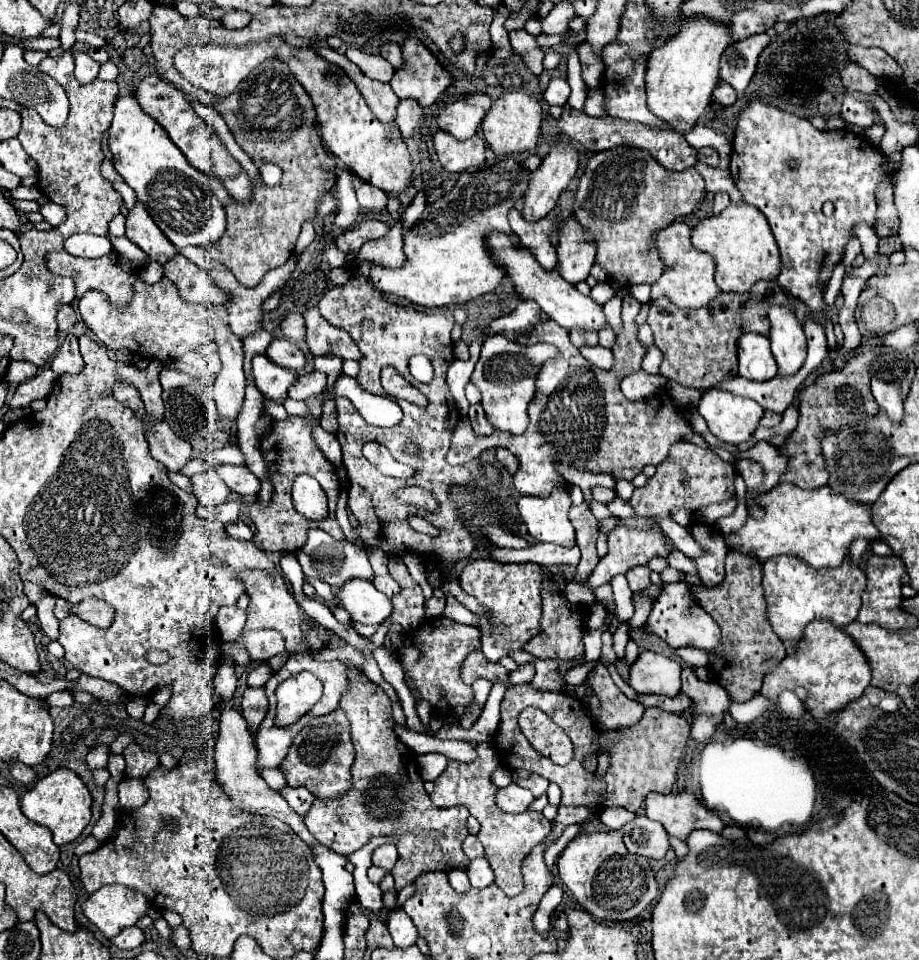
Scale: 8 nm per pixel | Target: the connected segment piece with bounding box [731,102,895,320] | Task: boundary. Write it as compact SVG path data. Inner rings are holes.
M761 102L749 104L737 120L735 138L733 138L733 156L731 156L731 176L735 186L741 192L743 202L759 208L775 232L777 246L781 250L781 274L777 278L779 286L787 290L791 296L799 298L805 306L809 306L811 314L817 320L827 318L827 304L823 298L823 290L831 280L831 272L843 260L843 246L853 238L853 228L861 222L869 226L877 226L877 198L875 190L879 182L889 180L895 170L891 170L891 162L887 156L871 144L871 140L863 134L855 134L851 130L817 130L809 120L799 118L795 114L783 112L775 106L767 106ZM795 160L795 168L789 162ZM831 200L835 204L835 214L825 216L823 204Z

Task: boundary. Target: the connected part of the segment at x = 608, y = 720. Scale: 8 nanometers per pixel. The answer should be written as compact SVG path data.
M597 662L589 672L589 684L601 700L601 710L597 716L599 728L627 728L641 720L643 706L629 700L611 680L607 666Z

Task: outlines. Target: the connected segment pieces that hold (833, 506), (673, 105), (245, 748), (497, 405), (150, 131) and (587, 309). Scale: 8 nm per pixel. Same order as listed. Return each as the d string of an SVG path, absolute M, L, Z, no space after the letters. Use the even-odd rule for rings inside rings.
M785 482L765 492L763 498L759 496L759 502L767 510L765 518L747 518L747 524L739 532L729 534L725 542L729 548L739 548L745 554L755 554L755 558L759 558L761 562L771 556L793 554L813 568L839 566L845 560L849 546L855 538L861 536L869 542L881 538L871 518L871 504L851 502L829 486L803 490L795 484Z
M685 16L675 36L665 40L659 48L651 52L645 74L647 106L657 118L667 120L679 134L685 134L691 126L695 126L697 120L705 114L707 106L711 104L711 92L719 84L719 58L723 50L729 46L729 40L731 40L731 26L727 26L725 22L713 18L707 20L707 16Z
M219 664L217 666L217 674L213 678L215 690L221 696L221 704L225 704L223 712L221 712L221 720L219 720L219 738L217 738L217 748L215 748L215 756L217 756L217 780L221 782L221 786L227 790L227 794L231 796L231 800L245 812L251 814L263 814L263 816L275 816L281 822L285 822L287 826L293 828L293 832L307 842L311 848L319 846L313 838L313 834L307 830L303 816L299 816L285 800L281 794L277 794L275 790L271 790L265 780L255 772L255 746L253 746L253 734L245 722L245 718L233 710L233 702L235 702L235 688L237 688L237 676L235 676L235 668L229 664Z
M495 334L485 338L481 346L481 358L475 364L475 370L471 374L471 382L481 390L481 404L491 420L491 424L497 430L505 430L511 434L523 434L529 426L527 406L533 400L535 394L535 380L541 370L541 366L547 360L553 360L559 352L551 344L519 344L517 340L511 340L503 334Z
M121 96L115 102L115 116L109 128L109 150L115 158L115 170L135 190L137 200L147 208L149 216L177 250L185 246L209 246L223 236L225 208L213 196L209 178L187 162L183 152L149 114L143 114L135 96Z
M497 232L489 234L487 246L491 248L495 260L505 268L507 276L511 276L517 294L523 300L535 300L541 306L541 310L551 320L555 320L559 326L563 326L567 330L583 330L583 332L589 332L589 330L599 332L599 330L603 330L603 326L607 326L607 316L605 316L601 304L591 300L591 296L583 296L575 286L565 282L557 272L543 270L529 250L511 246L509 238L505 238L503 234L497 234Z

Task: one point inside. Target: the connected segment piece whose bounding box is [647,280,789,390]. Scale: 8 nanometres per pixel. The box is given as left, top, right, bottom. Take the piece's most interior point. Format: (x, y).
(700, 344)

